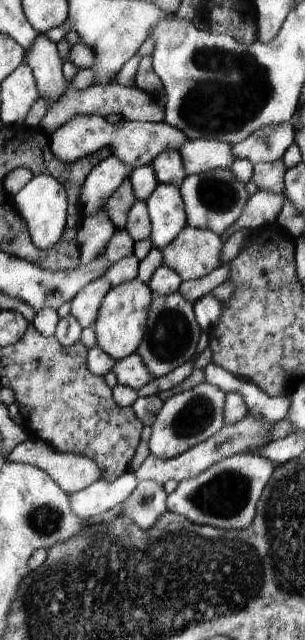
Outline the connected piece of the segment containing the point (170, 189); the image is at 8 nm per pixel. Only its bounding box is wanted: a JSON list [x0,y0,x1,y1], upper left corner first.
[144,182,187,251]

